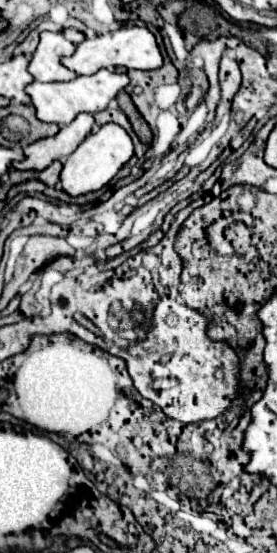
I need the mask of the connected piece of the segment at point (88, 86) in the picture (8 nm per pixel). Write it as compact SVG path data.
M100 69L98 73L94 73L90 77L76 77L76 79L68 81L68 83L32 81L30 85L26 85L26 93L32 99L40 121L56 123L56 125L62 127L62 125L72 123L78 113L104 111L108 107L108 103L118 95L118 91L122 91L128 83L130 83L130 79L128 79L126 73L112 73L108 69Z

